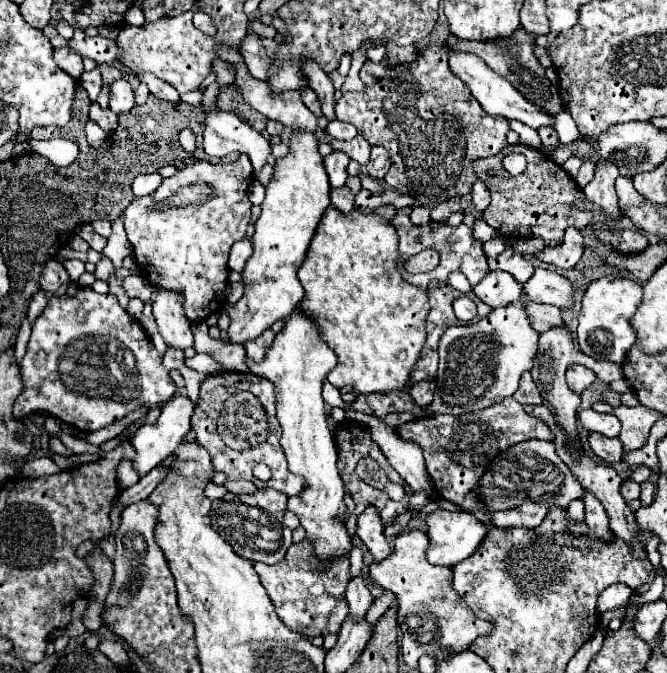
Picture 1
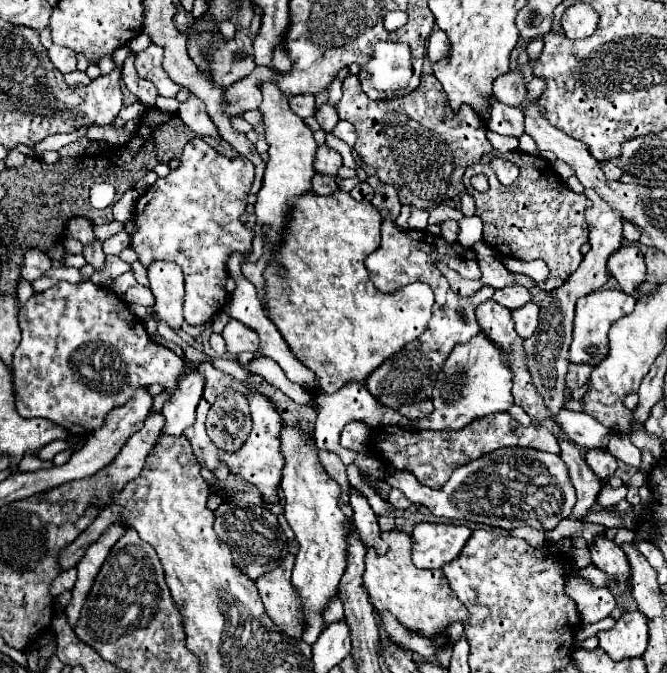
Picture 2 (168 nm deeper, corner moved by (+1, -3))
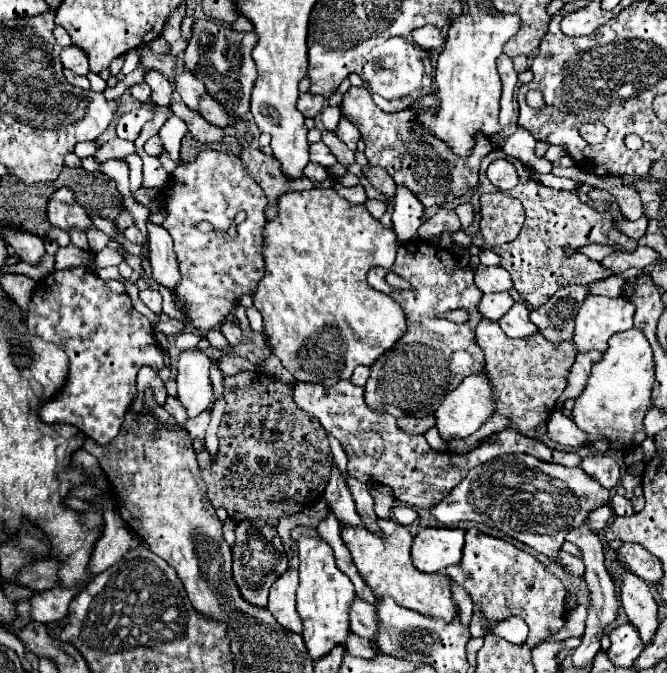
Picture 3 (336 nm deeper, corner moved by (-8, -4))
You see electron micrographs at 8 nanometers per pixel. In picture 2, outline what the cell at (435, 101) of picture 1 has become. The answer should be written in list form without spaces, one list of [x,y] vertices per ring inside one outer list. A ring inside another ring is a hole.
[[[349,75],[343,81],[343,97],[335,109],[339,119],[353,123],[357,133],[357,141],[353,149],[357,151],[361,161],[373,167],[377,171],[377,177],[383,183],[389,183],[397,189],[403,205],[415,205],[425,211],[465,193],[465,185],[463,185],[465,169],[471,163],[477,163],[485,153],[493,151],[491,143],[485,137],[487,125],[483,125],[481,119],[477,119],[477,113],[473,113],[469,107],[463,107],[459,115],[453,115],[453,111],[449,111],[449,105],[445,103],[445,91],[441,83],[437,83],[435,75],[423,75],[421,85],[413,93],[391,101],[371,101],[361,91],[361,83],[357,75]]]

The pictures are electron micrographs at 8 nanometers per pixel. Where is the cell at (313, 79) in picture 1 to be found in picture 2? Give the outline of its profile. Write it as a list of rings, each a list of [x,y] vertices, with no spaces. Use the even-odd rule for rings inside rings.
[[[321,105],[319,109],[317,109],[317,113],[315,113],[315,119],[317,119],[317,123],[321,125],[321,129],[325,131],[325,133],[331,133],[333,131],[333,127],[337,125],[337,113],[335,113],[335,107],[331,107],[331,105]]]

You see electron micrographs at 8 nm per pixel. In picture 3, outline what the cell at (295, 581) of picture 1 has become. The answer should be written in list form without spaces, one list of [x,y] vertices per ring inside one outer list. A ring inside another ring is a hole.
[[[288,568],[270,588],[268,610],[274,614],[280,626],[300,632],[300,616],[296,612],[296,588],[298,588],[298,570]]]

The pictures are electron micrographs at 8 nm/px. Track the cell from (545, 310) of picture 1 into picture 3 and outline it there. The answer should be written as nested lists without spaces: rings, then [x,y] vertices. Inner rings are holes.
[[[520,302],[514,304],[510,312],[502,316],[502,320],[498,322],[510,338],[528,338],[528,336],[538,334],[538,328],[534,328],[534,322],[530,322],[530,306],[520,304]]]

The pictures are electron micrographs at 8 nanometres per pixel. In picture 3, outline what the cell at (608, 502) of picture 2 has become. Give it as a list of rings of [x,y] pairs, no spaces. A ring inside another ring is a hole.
[[[604,504],[602,508],[596,508],[596,510],[590,514],[590,528],[592,528],[596,534],[602,532],[604,526],[608,524],[610,516],[612,516],[612,508],[610,508],[610,504]]]

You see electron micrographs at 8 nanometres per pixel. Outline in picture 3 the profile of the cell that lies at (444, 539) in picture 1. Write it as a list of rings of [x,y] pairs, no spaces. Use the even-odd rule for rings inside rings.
[[[424,528],[414,536],[412,562],[420,572],[442,572],[462,558],[466,532],[460,528]]]

